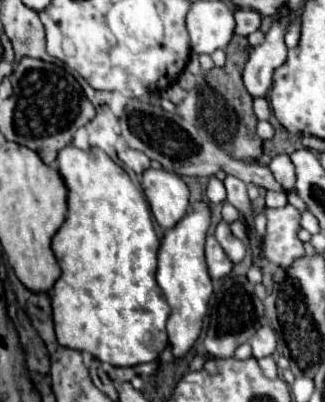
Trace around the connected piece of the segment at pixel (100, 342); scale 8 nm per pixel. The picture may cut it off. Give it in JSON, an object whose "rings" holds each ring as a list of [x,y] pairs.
{"rings":[[[69,144],[59,152],[57,160],[59,172],[69,190],[67,220],[53,238],[53,252],[61,266],[61,276],[51,290],[57,340],[61,346],[89,352],[99,362],[117,368],[131,368],[151,362],[167,346],[165,322],[171,310],[159,284],[155,282],[159,238],[153,228],[149,204],[143,192],[135,188],[127,172],[99,148],[83,152]]]}

